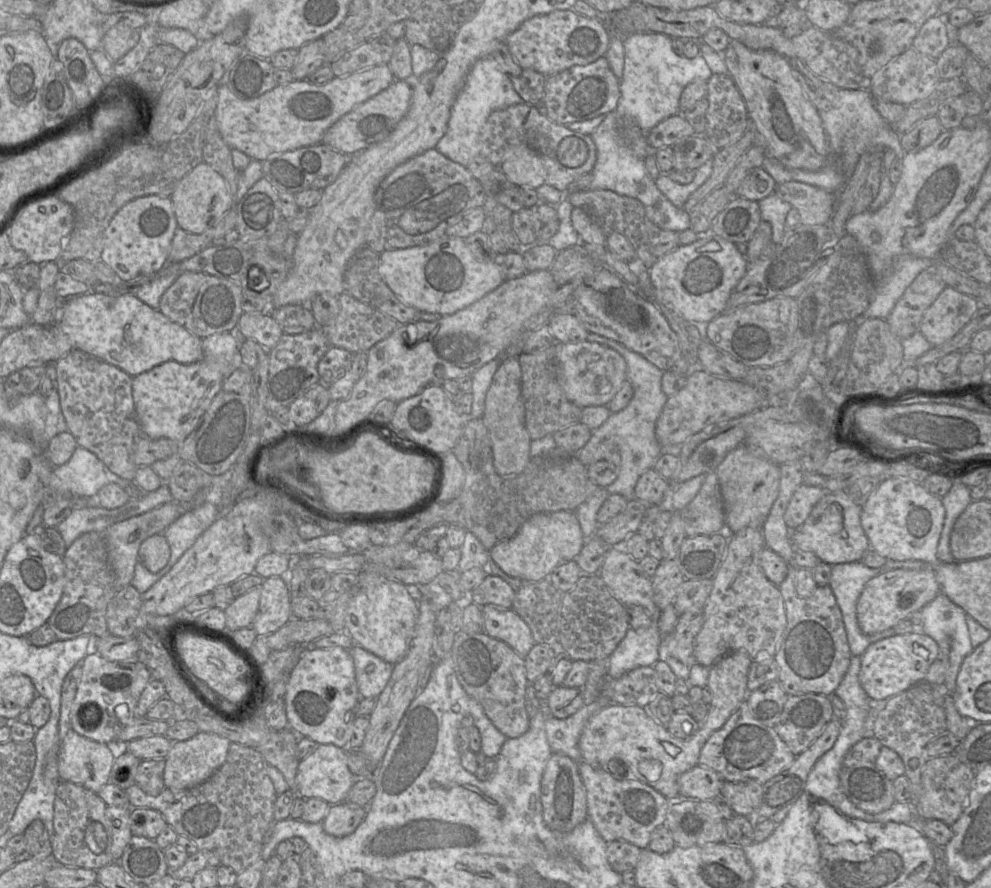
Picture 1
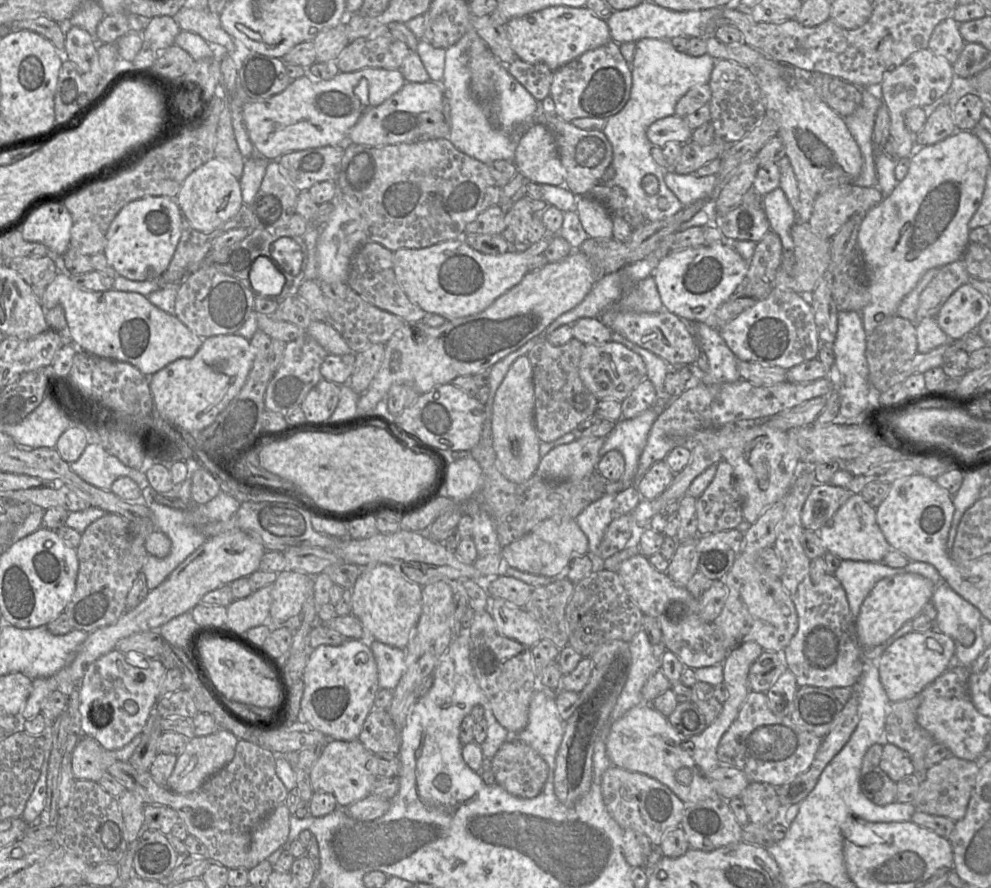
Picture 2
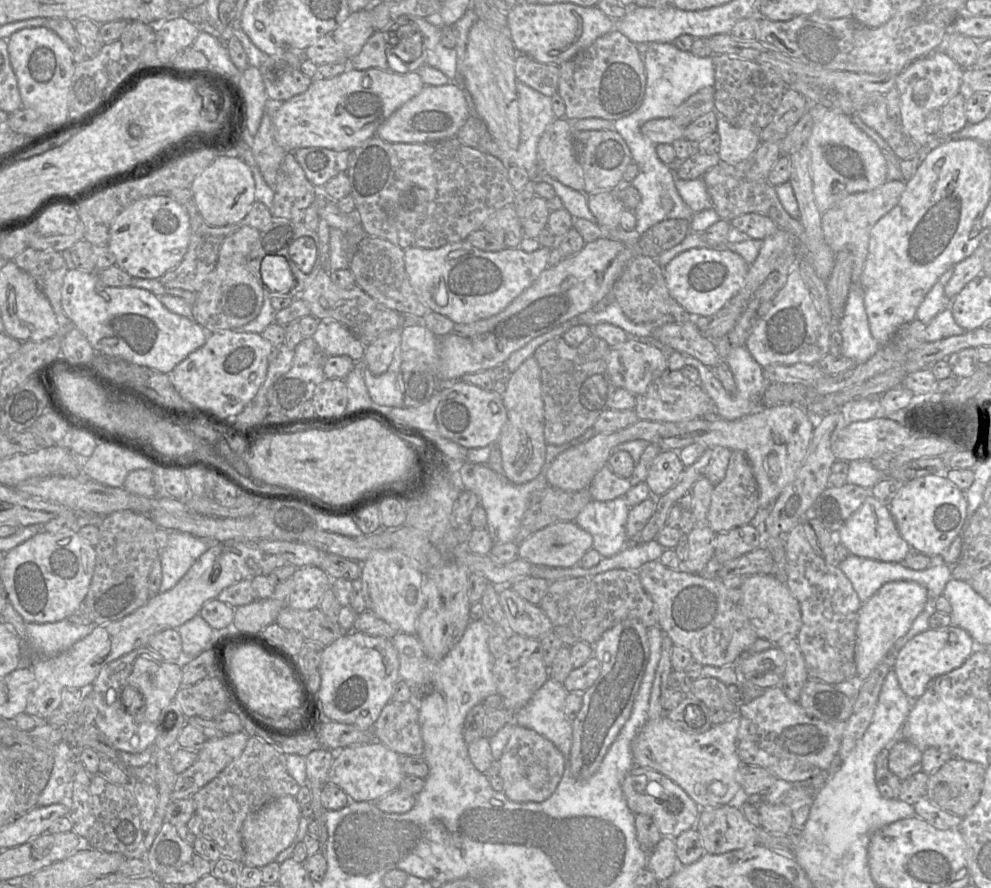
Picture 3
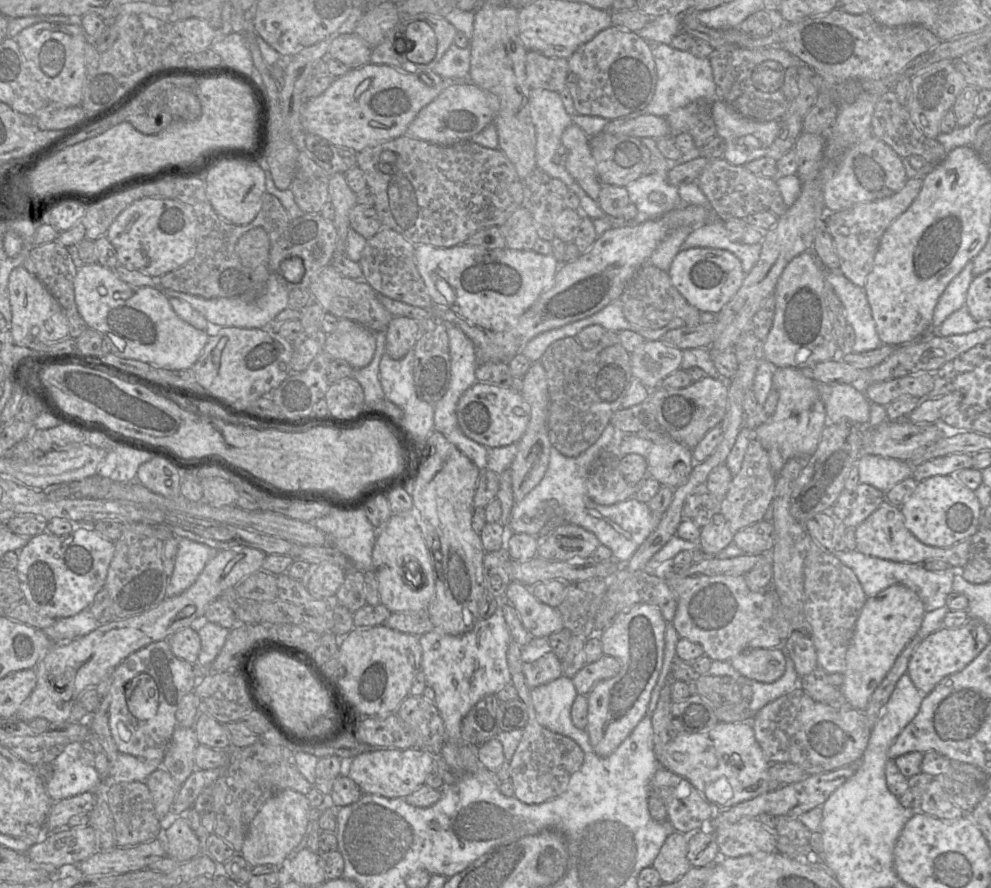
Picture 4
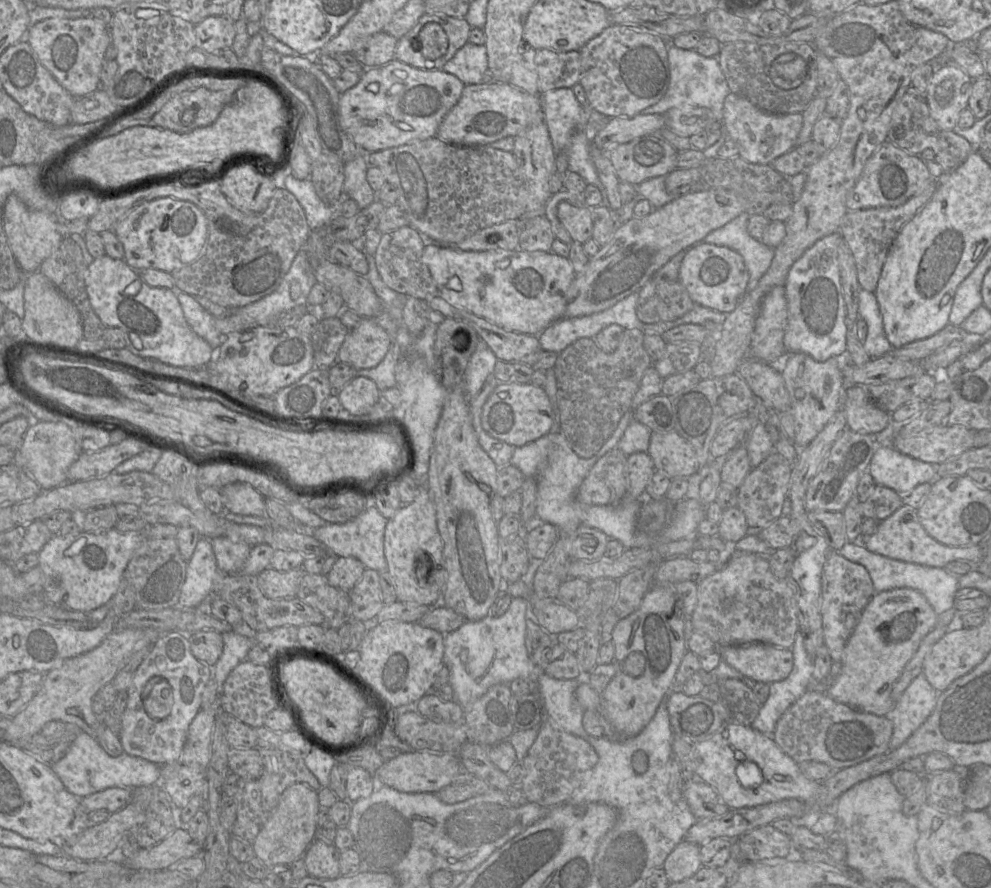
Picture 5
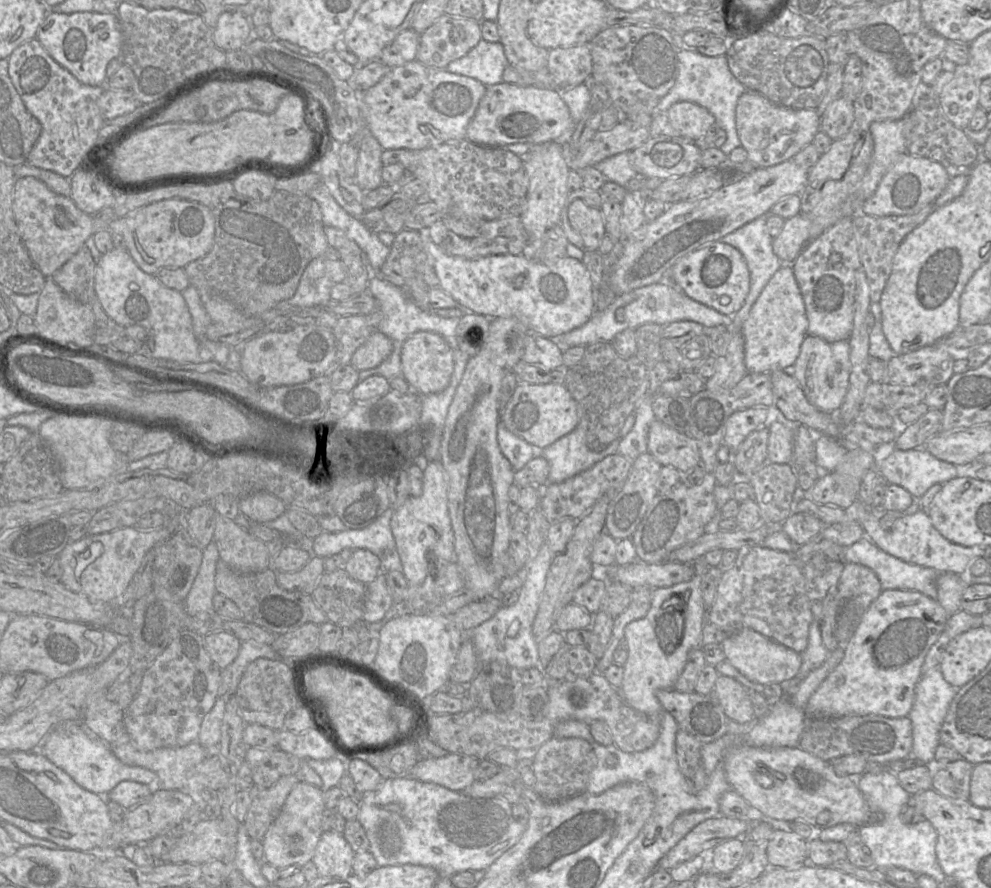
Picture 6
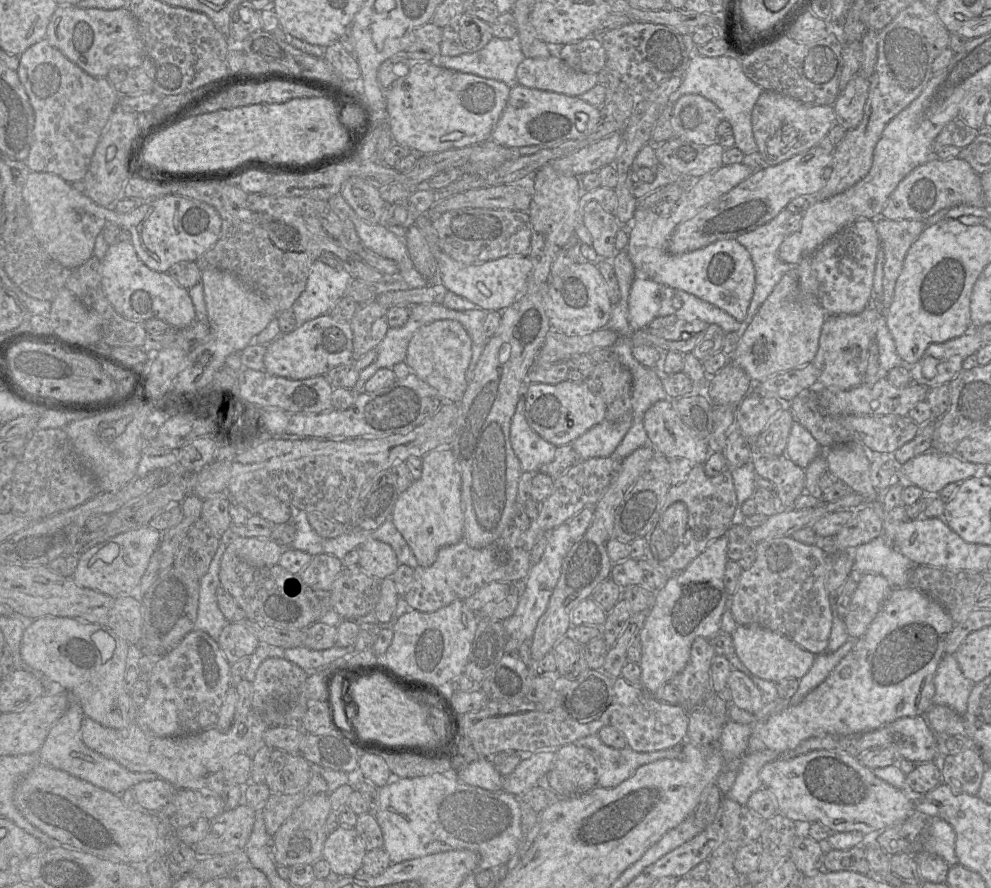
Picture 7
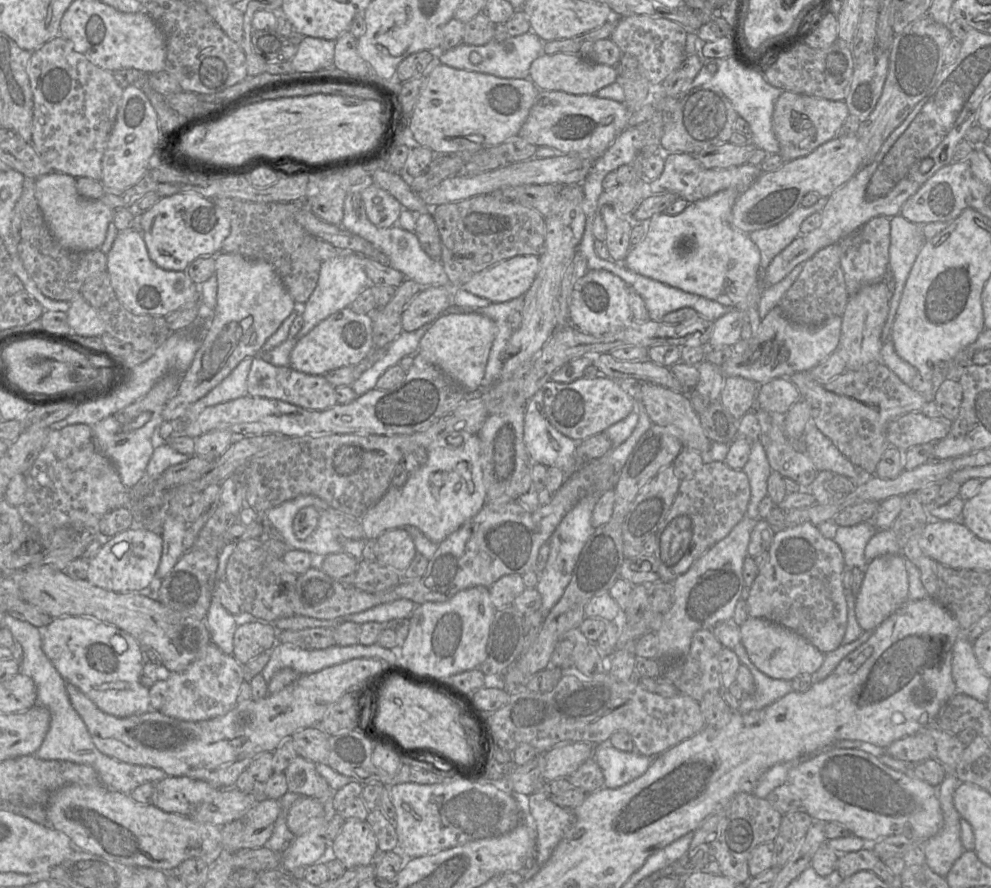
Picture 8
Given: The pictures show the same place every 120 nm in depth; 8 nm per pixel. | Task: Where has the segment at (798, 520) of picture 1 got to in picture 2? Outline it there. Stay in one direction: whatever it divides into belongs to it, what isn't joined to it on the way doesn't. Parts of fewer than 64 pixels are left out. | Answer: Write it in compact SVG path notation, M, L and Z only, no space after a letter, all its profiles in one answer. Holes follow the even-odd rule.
M814 484L801 511L804 529L818 531L853 494L831 484Z

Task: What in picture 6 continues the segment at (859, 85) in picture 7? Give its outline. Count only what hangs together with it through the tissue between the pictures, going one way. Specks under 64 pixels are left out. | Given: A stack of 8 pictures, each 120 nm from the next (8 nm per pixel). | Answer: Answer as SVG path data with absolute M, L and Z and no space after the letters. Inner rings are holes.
M839 96L821 116L820 130L834 141L848 133L853 121L853 102L844 96Z

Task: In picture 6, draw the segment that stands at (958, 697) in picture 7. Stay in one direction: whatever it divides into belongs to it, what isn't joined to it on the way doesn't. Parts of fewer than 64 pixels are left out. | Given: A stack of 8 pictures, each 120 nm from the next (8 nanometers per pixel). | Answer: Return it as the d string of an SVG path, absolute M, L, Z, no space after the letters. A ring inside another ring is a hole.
M939 666L924 673L917 683L915 699L907 718L912 723L913 744L911 757L921 760L925 765L934 764L934 755L940 744L939 734L950 704L958 691L957 687L945 681Z

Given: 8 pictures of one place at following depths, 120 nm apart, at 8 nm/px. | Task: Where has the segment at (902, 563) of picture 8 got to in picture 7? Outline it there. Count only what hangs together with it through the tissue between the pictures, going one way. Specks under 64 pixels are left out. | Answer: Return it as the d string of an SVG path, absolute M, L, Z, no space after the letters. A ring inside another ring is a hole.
M862 574L844 618L849 638L860 638L893 591L885 577L879 574Z

